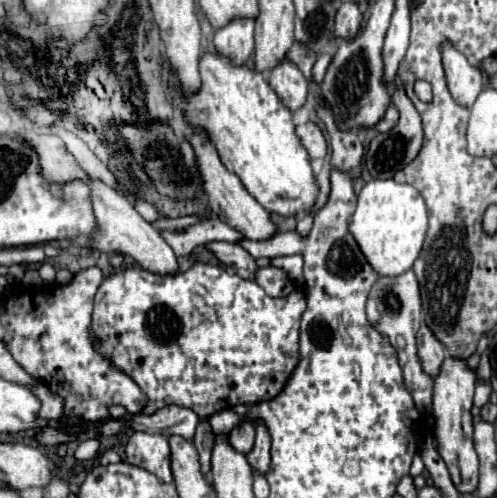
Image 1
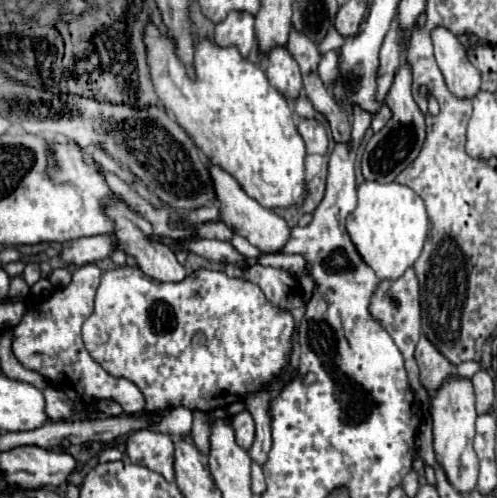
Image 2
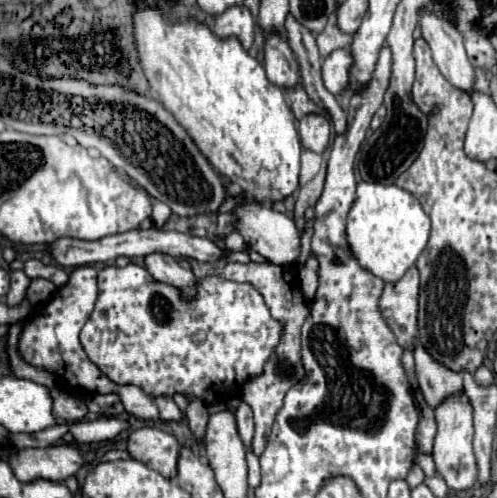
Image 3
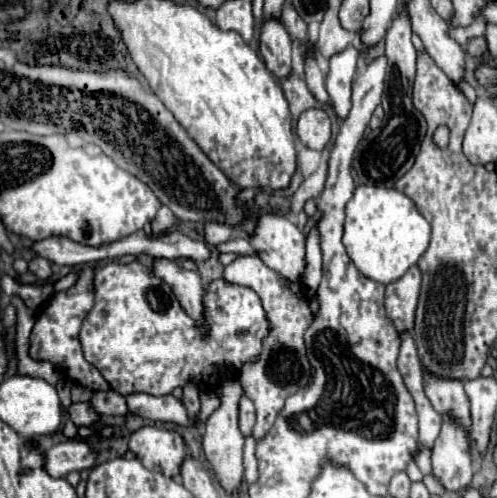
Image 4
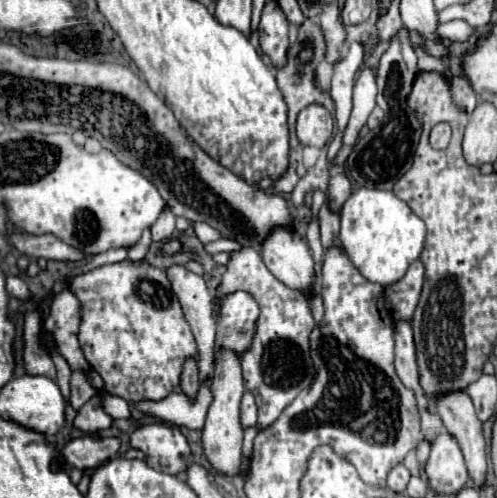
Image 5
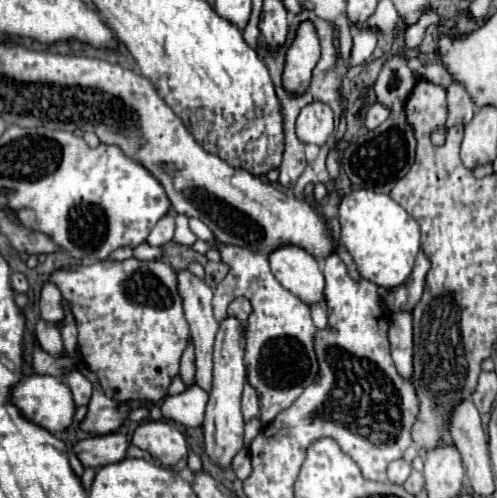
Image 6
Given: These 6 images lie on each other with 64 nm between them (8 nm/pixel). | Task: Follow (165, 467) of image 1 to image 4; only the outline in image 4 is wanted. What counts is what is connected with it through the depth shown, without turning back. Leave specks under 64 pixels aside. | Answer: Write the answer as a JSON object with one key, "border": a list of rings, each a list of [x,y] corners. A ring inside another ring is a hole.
{"border":[[[144,426],[132,432],[128,448],[146,468],[160,470],[168,478],[180,474],[180,464],[188,454],[178,432],[158,426]]]}

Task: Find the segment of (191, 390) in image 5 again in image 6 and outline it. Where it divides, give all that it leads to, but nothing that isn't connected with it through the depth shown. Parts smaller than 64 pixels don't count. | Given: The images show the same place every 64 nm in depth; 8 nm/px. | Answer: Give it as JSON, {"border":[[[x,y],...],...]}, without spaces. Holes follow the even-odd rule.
{"border":[[[192,342],[188,344],[182,362],[180,362],[180,378],[186,384],[186,388],[190,388],[194,384],[194,374],[196,374],[196,364],[194,364],[194,346]]]}

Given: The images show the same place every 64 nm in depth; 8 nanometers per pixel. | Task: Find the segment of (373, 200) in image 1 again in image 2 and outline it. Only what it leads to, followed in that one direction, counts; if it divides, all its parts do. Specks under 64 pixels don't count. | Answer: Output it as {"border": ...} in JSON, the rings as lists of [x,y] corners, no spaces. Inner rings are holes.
{"border":[[[364,182],[358,188],[358,208],[348,216],[346,230],[360,256],[376,272],[376,276],[382,280],[396,280],[416,262],[422,252],[428,234],[424,200],[420,200],[412,188],[396,182]]]}

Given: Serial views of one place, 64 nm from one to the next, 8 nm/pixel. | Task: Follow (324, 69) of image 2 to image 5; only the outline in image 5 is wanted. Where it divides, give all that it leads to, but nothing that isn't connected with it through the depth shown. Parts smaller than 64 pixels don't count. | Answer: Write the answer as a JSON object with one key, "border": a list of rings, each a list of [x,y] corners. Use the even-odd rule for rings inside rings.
{"border":[[[352,42],[348,46],[348,54],[334,64],[332,84],[330,84],[330,96],[336,106],[336,120],[338,120],[338,134],[328,146],[328,160],[334,160],[342,146],[342,134],[348,124],[348,116],[352,110],[352,86],[356,80],[356,74],[364,60],[364,46],[358,42]]]}

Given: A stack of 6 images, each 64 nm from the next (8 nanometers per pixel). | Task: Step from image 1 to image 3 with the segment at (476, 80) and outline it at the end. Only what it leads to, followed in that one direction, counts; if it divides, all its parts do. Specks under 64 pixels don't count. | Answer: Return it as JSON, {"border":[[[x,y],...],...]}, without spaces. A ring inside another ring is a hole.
{"border":[[[432,10],[420,12],[420,26],[422,26],[422,36],[430,44],[432,58],[442,76],[454,88],[472,94],[476,82],[476,70],[466,56],[462,34],[450,22],[438,18]]]}

